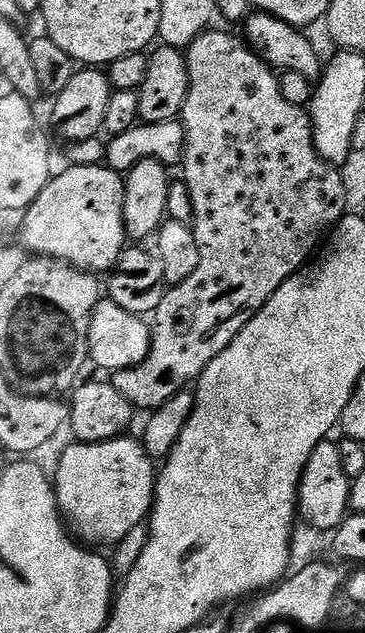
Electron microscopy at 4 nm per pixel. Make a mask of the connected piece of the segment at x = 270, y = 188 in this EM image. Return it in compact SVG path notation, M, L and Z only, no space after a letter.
M208 30L202 32L195 41L185 50L187 57L187 69L189 70L189 94L185 98L181 123L185 130L185 150L183 151L183 163L181 165L181 180L187 184L189 198L192 199L192 219L190 228L197 242L197 270L185 278L185 282L168 287L167 292L161 298L161 306L150 317L151 345L149 354L135 368L128 368L125 372L125 391L127 399L132 402L138 400L155 400L159 404L169 402L173 394L184 391L188 386L194 385L199 376L241 334L241 330L253 319L254 316L277 294L282 286L294 272L299 271L312 259L313 253L320 247L321 241L330 233L331 229L339 223L345 214L343 208L347 204L347 184L338 167L328 164L317 154L313 142L313 130L311 129L311 117L307 108L293 106L293 102L285 102L281 95L279 76L274 68L266 63L253 48L249 47L242 39L230 36L227 32L215 32Z

